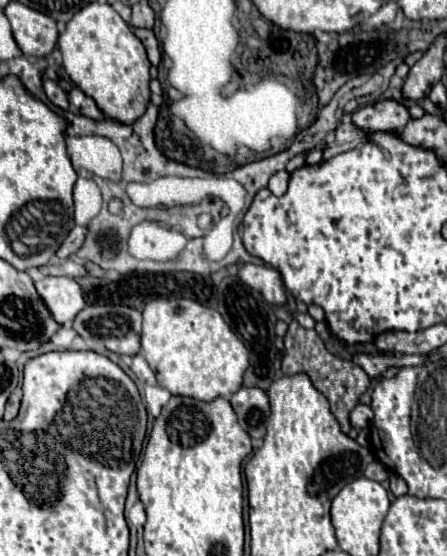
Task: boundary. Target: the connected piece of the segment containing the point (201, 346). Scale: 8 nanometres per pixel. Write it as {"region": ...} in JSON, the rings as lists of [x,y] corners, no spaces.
{"region":[[[155,298],[143,308],[143,332],[141,354],[147,358],[151,370],[157,376],[157,384],[169,390],[173,396],[189,396],[195,400],[211,402],[219,396],[229,398],[243,384],[243,374],[249,366],[249,354],[243,342],[233,334],[223,316],[217,310],[199,304],[199,301],[181,298]]]}

